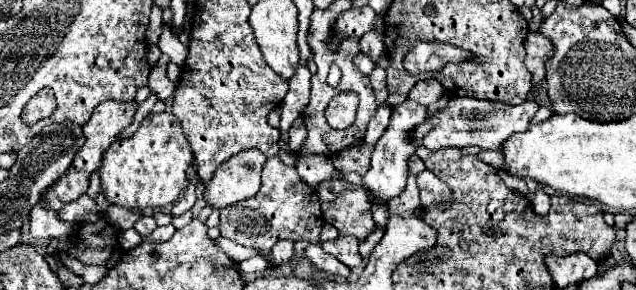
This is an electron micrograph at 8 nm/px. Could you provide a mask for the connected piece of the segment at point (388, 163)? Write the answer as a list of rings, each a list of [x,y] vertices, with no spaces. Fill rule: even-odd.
[[[404,100],[404,104],[398,104],[392,108],[392,118],[386,128],[386,132],[380,136],[380,140],[374,146],[372,154],[372,166],[370,170],[362,176],[366,190],[370,190],[370,196],[378,200],[380,204],[388,204],[388,200],[400,196],[406,188],[406,178],[408,178],[408,158],[414,154],[414,146],[408,142],[410,130],[414,124],[420,124],[426,118],[426,106],[420,106],[412,100]]]

